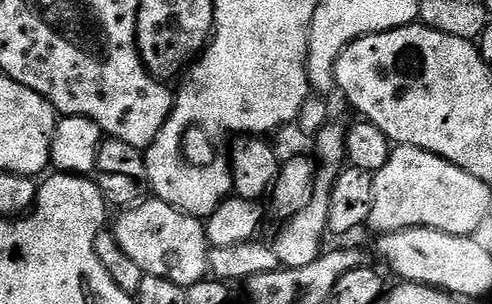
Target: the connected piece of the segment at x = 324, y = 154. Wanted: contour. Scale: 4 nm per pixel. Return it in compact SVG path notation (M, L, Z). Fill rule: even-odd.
M329 123L325 125L315 138L316 153L314 157L317 162L322 163L316 174L316 187L314 195L310 199L310 207L305 207L298 211L289 221L283 222L280 234L274 240L274 248L281 266L285 269L294 269L296 267L310 267L319 259L322 250L325 248L324 237L328 233L328 216L330 215L330 199L332 189L335 187L337 178L342 172L342 166L346 161L346 141L348 134L345 127ZM324 161L324 165L323 165ZM324 245L324 246L323 246Z

